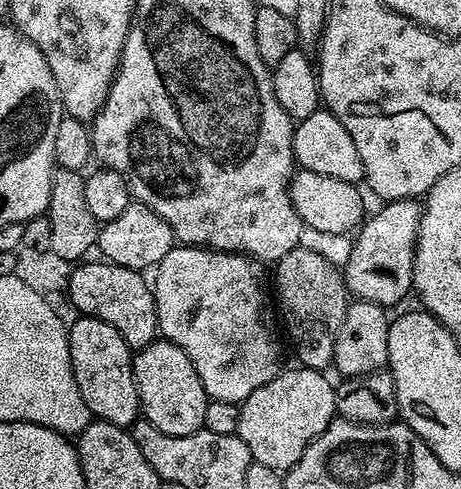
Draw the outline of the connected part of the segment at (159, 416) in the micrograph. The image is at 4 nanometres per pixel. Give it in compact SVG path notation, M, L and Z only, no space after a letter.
M159 337L146 347L141 348L133 356L132 362L141 418L149 421L156 429L160 429L160 433L168 433L176 437L184 437L203 430L204 409L208 402L208 396L204 385L200 385L200 377L196 377L196 369L192 369L192 361L188 361L184 349Z

